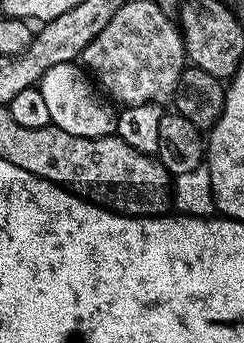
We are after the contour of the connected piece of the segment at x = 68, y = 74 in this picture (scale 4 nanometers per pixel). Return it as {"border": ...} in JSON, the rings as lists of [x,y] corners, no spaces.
{"border":[[[77,62],[52,65],[52,69],[44,73],[44,77],[36,86],[40,93],[44,93],[51,124],[64,129],[64,133],[72,133],[76,137],[89,139],[115,134],[115,108],[103,98],[99,88],[92,82],[91,76]]]}

